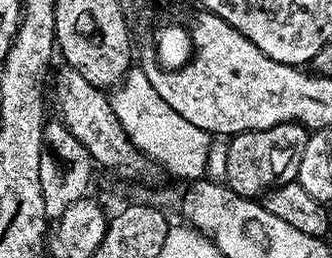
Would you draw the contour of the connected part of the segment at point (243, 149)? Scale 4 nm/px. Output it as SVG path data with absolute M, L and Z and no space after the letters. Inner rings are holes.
M283 123L263 131L237 133L228 142L224 184L239 195L257 199L268 193L270 189L276 189L278 185L296 181L299 157L308 138L309 133L305 126L296 123Z

